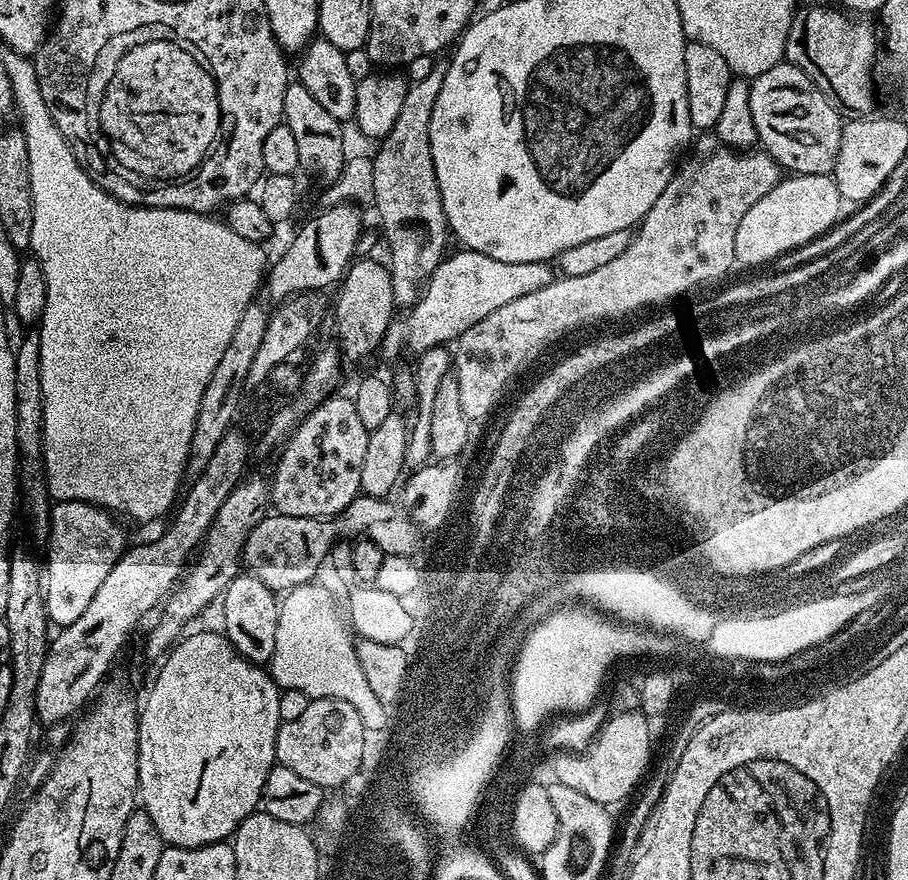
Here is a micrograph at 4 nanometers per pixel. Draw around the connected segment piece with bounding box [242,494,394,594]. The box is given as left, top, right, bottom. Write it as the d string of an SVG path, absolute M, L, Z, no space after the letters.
M360 494L331 522L323 519L294 518L277 512L265 515L247 539L242 557L243 565L269 590L286 594L300 584L309 583L315 577L313 575L334 544L331 530L340 533L340 536L358 536L369 523L390 524L393 504L393 501L383 497Z

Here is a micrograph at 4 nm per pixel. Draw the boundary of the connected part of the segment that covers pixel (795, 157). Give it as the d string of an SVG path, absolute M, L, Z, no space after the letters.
M782 62L755 77L750 84L750 114L754 114L757 141L781 169L802 176L829 175L835 169L844 122L841 113L817 90L802 68Z

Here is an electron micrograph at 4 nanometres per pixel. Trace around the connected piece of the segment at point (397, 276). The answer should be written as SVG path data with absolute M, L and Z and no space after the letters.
M433 63L431 74L407 85L408 93L397 121L379 145L381 148L371 157L374 170L371 199L376 200L376 212L388 235L394 298L400 306L411 306L420 299L436 268L445 259L444 243L450 240L448 219L430 150L430 118L447 69L447 63Z

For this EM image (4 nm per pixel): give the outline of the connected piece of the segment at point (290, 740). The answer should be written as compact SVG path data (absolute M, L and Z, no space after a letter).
M334 698L309 699L306 710L299 718L294 718L294 722L281 723L276 735L276 764L281 768L294 770L294 774L306 778L306 782L314 782L321 790L336 786L337 780L343 780L356 768L356 761L366 747L364 731L364 719L358 714L358 710L354 710L354 706L350 706L350 702Z

